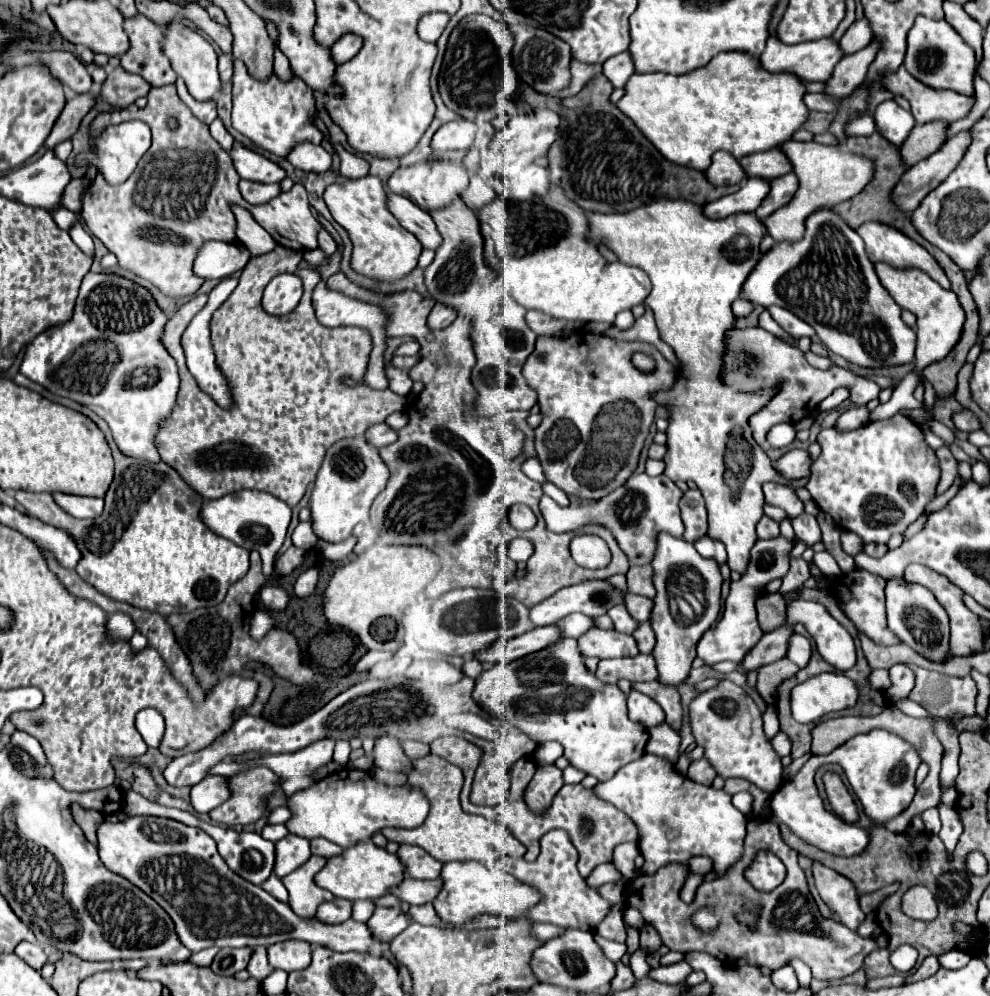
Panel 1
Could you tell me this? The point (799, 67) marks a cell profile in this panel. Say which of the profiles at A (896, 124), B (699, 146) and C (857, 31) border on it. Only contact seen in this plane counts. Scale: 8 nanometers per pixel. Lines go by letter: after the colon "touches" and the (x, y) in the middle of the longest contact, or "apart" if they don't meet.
A: apart
B: touches (778, 72)
C: touches (840, 49)

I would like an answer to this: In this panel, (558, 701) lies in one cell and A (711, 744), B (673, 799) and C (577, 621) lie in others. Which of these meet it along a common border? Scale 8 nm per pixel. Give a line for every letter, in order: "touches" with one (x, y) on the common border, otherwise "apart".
A: apart
B: touches (621, 767)
C: touches (569, 636)

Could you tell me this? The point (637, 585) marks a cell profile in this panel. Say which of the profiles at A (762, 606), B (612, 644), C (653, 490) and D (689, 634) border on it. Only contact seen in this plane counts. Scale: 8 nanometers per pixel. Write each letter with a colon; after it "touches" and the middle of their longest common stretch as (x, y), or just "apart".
A: apart
B: apart
C: touches (639, 564)
D: touches (652, 580)

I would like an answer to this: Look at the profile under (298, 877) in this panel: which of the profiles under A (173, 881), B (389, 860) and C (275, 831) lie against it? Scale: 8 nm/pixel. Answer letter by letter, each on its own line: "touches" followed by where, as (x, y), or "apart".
A: touches (296, 913)
B: touches (318, 885)
C: apart

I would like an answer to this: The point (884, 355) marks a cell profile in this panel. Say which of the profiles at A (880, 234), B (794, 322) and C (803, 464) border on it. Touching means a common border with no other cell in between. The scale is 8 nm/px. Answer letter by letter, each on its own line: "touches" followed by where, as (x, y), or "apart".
A: touches (864, 246)
B: touches (795, 315)
C: apart

